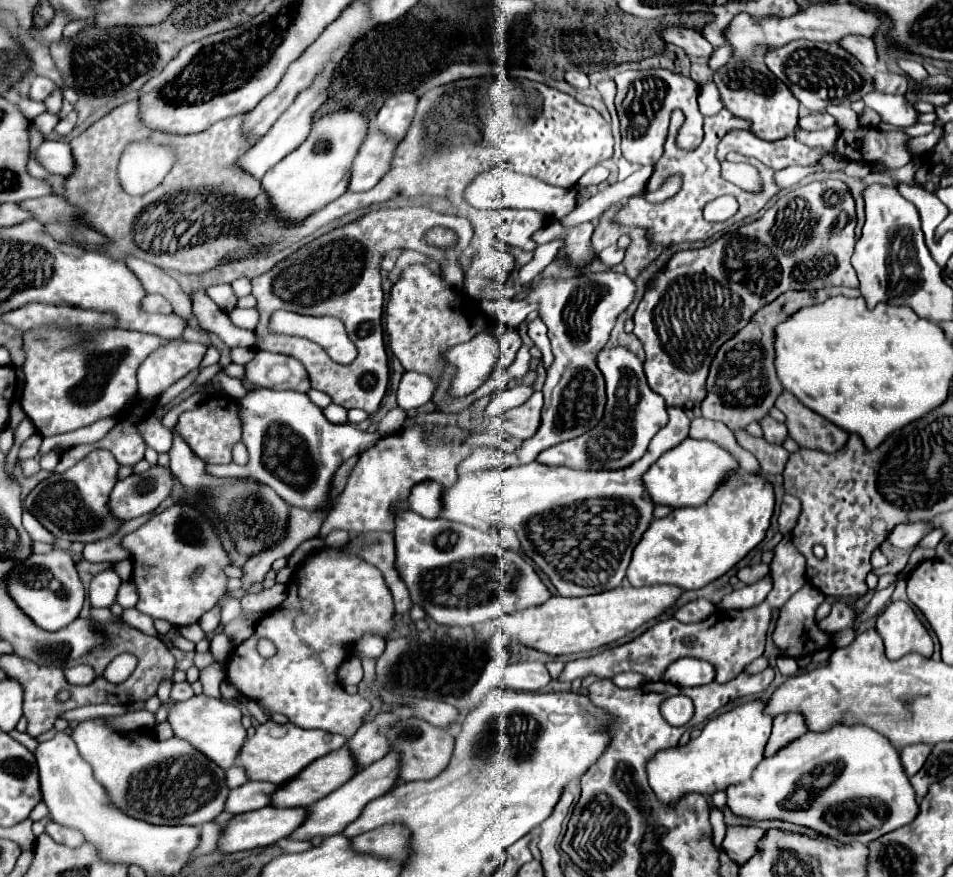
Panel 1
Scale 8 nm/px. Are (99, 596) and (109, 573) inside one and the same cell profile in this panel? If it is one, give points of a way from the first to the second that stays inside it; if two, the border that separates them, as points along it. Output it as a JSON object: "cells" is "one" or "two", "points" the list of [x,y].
{"cells":"one","points":[[105,592]]}

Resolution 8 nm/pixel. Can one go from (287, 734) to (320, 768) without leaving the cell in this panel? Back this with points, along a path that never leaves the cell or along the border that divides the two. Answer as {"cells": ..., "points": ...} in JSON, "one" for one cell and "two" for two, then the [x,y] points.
{"cells":"two","points":[[277,786],[284,785],[287,781],[294,779],[315,759],[320,759],[323,755],[346,746]]}

